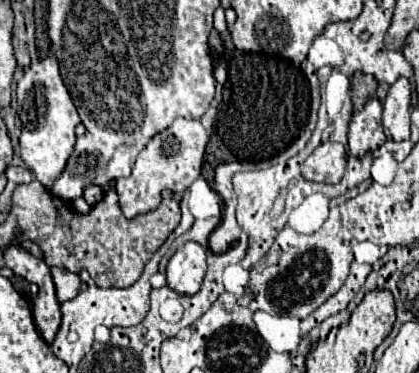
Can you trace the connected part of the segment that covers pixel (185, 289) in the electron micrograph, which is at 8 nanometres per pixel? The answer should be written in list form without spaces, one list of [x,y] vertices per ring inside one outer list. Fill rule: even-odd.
[[[186,242],[166,266],[168,286],[178,294],[192,296],[200,290],[206,276],[206,252],[196,242]]]

